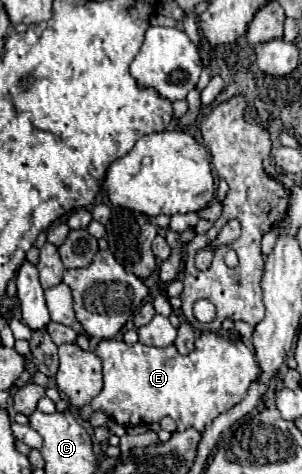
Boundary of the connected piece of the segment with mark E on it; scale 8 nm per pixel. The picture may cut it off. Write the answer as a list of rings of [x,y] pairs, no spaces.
[[[204,332],[196,340],[196,348],[188,356],[178,354],[174,346],[156,348],[156,346],[146,346],[142,342],[128,346],[122,340],[102,340],[94,352],[102,360],[104,386],[86,406],[78,410],[78,416],[82,420],[90,420],[94,412],[106,412],[120,426],[154,424],[154,422],[160,422],[164,416],[170,416],[178,424],[178,430],[192,426],[198,432],[204,432],[206,426],[210,426],[218,414],[228,412],[234,404],[238,404],[246,396],[250,384],[260,374],[254,352],[248,346],[244,346],[240,340],[232,342],[230,338],[218,332]]]

